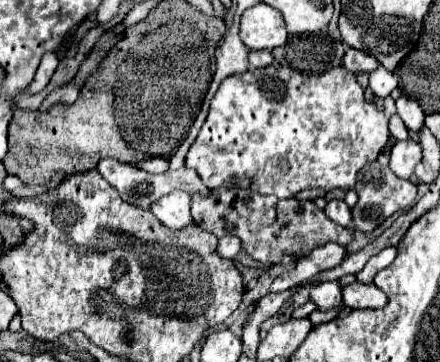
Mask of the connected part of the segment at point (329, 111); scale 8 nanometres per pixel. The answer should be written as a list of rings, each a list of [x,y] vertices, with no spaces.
[[[273,63],[269,67],[263,67],[263,69],[255,69],[255,71],[247,71],[247,73],[239,73],[239,75],[231,75],[227,77],[217,95],[213,97],[211,101],[211,109],[209,109],[209,115],[201,127],[201,133],[197,137],[197,141],[191,145],[189,153],[187,153],[187,161],[185,165],[195,169],[199,173],[199,177],[203,179],[203,183],[207,183],[211,189],[217,189],[217,187],[243,187],[243,189],[251,189],[251,191],[257,191],[261,195],[277,195],[279,199],[289,199],[289,197],[295,197],[301,189],[325,189],[325,191],[333,191],[333,189],[345,189],[345,191],[351,191],[355,187],[355,177],[357,177],[357,171],[375,161],[379,157],[379,153],[383,151],[383,147],[387,145],[389,141],[389,129],[387,129],[387,119],[385,115],[371,103],[363,97],[363,87],[357,83],[355,79],[355,73],[347,71],[345,67],[335,67],[323,75],[303,75],[291,67],[281,67],[279,63]]]

